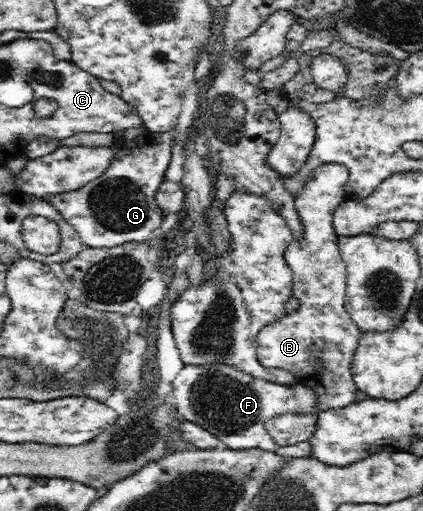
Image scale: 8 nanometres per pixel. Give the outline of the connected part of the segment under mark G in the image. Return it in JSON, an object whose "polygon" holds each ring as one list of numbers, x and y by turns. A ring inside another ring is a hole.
{"polygon":[[147,130,145,135,138,136,130,141,116,139,120,154,111,160,109,168,99,178,91,180,85,186,63,195,45,196,66,220,78,232,83,247,91,248,114,248,126,242,137,241,142,243,149,238,149,234,159,227,165,227,167,220,163,220,161,209,155,204,155,192,159,190,161,183,165,181,165,172,171,162,171,148,174,144,171,132,157,132,155,145,151,144,151,132]]}

